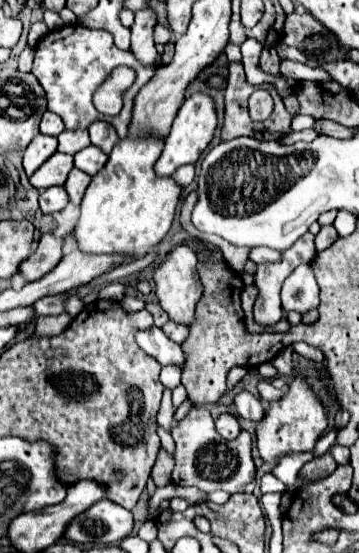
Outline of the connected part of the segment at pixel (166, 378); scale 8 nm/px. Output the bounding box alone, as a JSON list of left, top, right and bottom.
[160,365,182,389]

